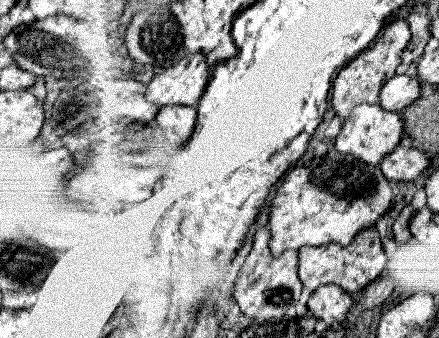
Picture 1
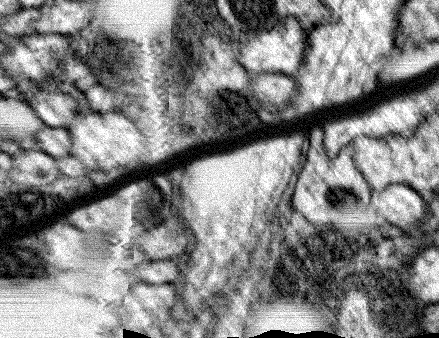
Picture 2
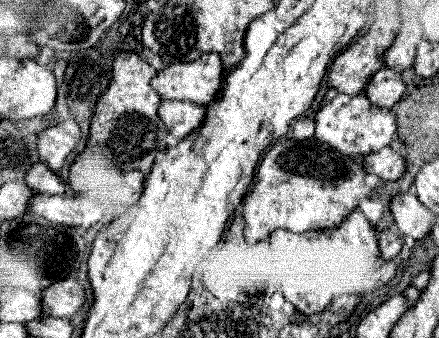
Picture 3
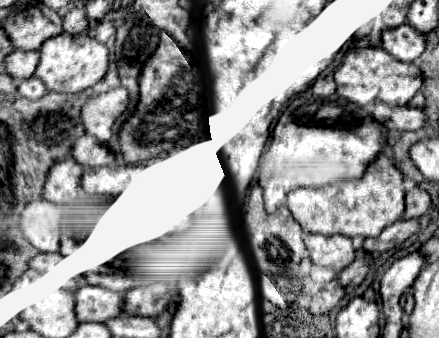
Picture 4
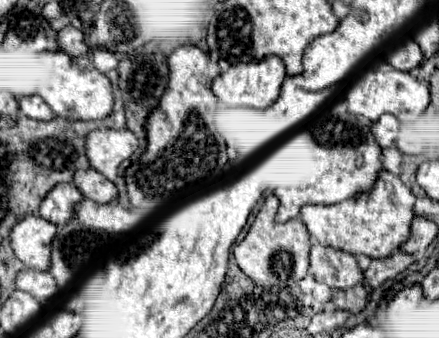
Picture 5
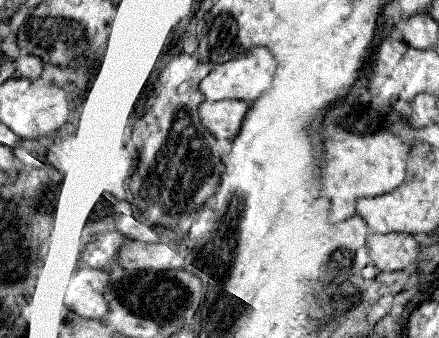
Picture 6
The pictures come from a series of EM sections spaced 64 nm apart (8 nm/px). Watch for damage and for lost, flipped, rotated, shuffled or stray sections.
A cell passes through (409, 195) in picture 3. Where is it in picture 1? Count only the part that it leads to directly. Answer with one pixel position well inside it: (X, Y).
(429, 230)

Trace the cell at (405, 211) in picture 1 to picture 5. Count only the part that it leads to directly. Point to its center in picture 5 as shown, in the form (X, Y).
(424, 230)

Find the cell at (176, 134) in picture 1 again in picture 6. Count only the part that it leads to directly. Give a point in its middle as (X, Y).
(223, 117)

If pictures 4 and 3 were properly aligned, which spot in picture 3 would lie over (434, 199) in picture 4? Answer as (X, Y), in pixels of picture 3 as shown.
(404, 247)

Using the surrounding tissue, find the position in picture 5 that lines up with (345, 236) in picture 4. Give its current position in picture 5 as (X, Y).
(356, 257)

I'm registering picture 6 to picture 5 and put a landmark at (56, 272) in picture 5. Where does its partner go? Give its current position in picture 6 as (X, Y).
(119, 318)

